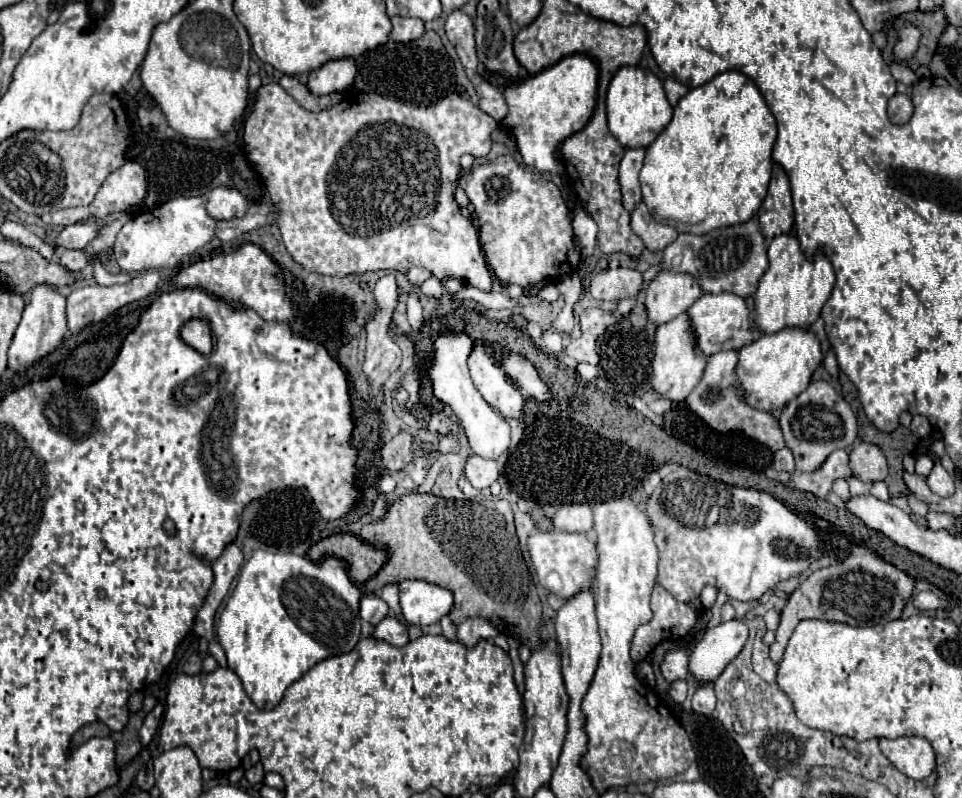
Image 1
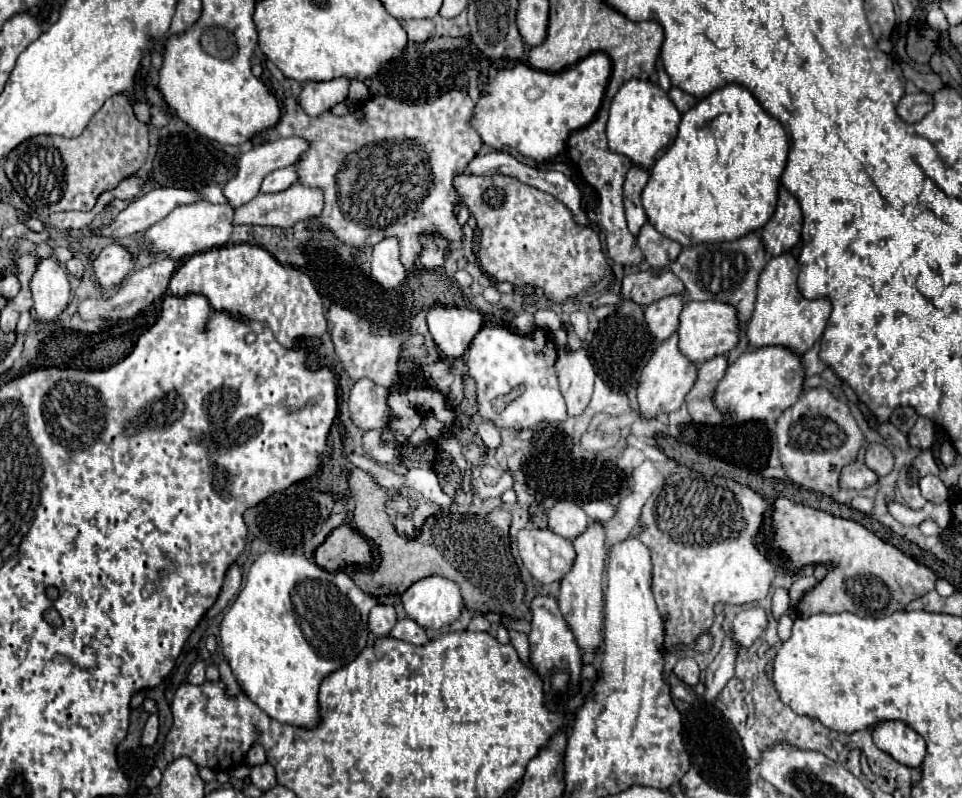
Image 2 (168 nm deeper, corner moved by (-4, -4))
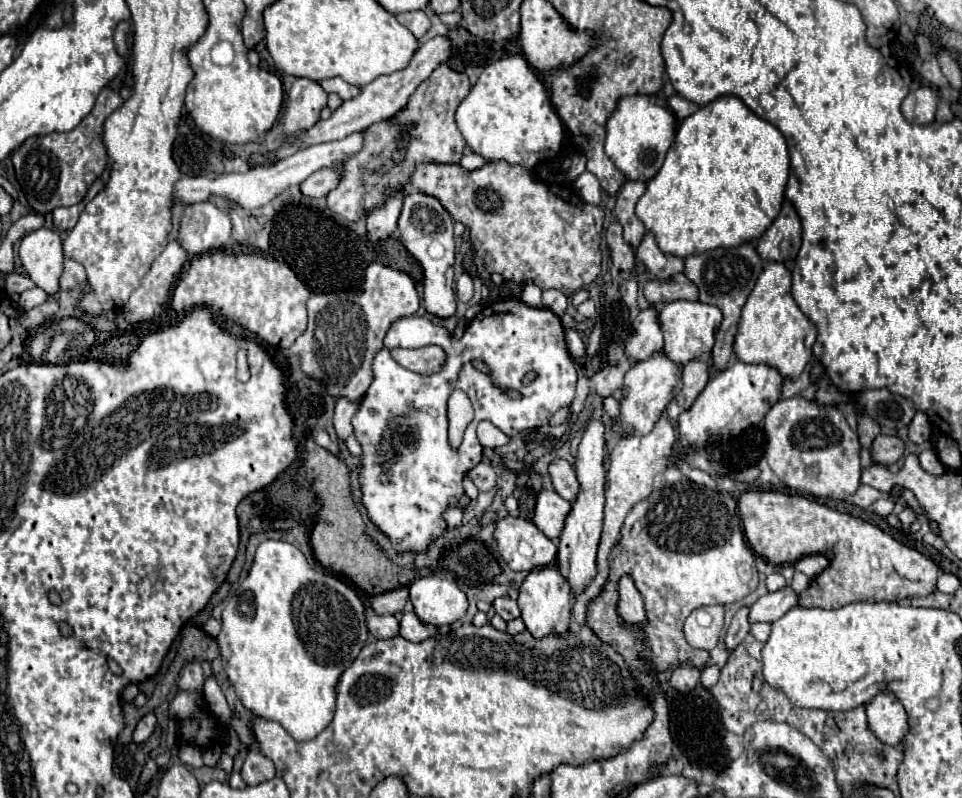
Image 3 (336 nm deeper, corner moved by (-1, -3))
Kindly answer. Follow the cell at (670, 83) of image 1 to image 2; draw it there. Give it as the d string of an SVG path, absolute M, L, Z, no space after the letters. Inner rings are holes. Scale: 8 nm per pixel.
M675 86L669 90L669 98L673 100L673 104L679 108L681 114L687 112L687 108L693 108L693 106L697 104L697 98L695 98L695 96L691 96L691 94L675 88Z

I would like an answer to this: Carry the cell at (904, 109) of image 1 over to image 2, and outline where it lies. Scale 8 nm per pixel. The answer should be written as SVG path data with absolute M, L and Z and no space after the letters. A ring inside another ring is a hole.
M919 92L919 94L907 94L901 98L897 106L897 116L909 124L919 122L929 110L933 108L933 100L929 94Z

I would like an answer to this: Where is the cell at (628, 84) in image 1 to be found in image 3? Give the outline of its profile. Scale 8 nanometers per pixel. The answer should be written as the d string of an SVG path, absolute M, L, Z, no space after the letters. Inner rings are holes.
M632 95L620 99L606 123L606 155L626 175L628 181L650 181L662 167L666 151L676 137L676 117L664 99L656 95Z

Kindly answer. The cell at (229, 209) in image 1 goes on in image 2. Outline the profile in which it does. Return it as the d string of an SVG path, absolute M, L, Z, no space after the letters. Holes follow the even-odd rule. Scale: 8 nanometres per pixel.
M293 136L293 138L281 138L281 140L275 140L275 142L259 144L259 146L251 148L249 152L245 152L239 158L239 162L237 162L237 176L223 186L223 194L227 198L227 204L231 208L239 208L239 206L251 202L259 194L259 186L263 182L263 176L267 176L267 172L273 172L273 170L279 170L279 168L285 168L285 166L295 164L297 158L305 150L307 150L307 142L303 138Z

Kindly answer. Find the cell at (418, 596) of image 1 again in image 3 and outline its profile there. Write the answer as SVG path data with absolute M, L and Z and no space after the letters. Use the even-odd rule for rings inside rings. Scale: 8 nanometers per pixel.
M420 577L410 585L416 615L430 625L452 625L466 615L468 599L454 579Z

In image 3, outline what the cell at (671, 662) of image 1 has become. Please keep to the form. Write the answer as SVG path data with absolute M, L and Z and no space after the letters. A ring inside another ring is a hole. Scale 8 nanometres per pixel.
M680 665L672 671L672 677L670 677L670 685L680 691L680 693L686 693L686 691L692 691L700 681L700 669L692 667L692 665Z

